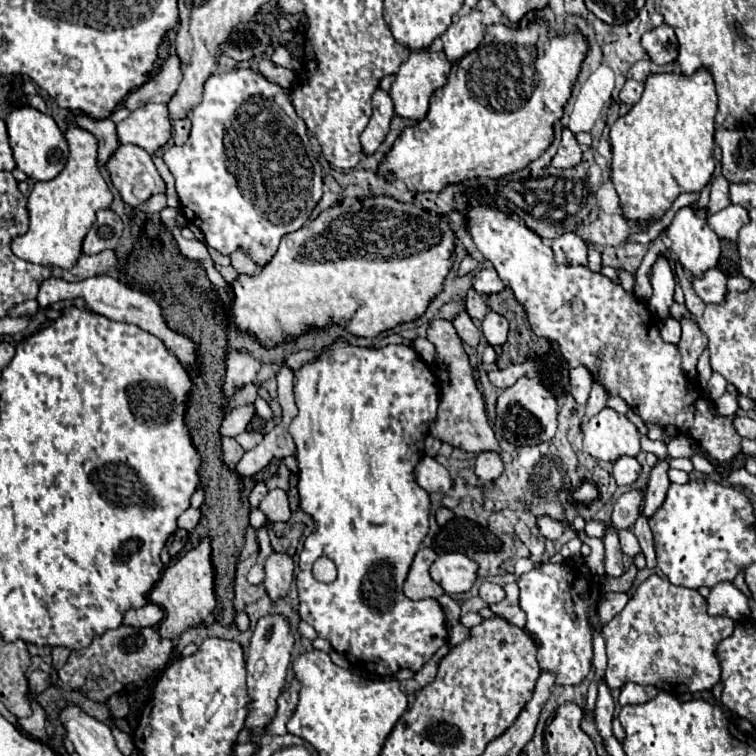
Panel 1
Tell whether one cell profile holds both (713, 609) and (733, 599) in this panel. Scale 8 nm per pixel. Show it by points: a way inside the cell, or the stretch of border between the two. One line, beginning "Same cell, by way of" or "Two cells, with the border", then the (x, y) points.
Same cell, by way of (720, 600)

